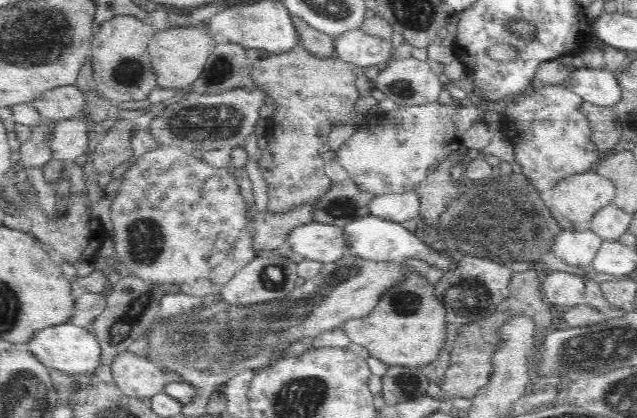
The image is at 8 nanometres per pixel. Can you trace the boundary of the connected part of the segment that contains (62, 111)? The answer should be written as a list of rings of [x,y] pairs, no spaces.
[[[66,85],[47,90],[27,104],[34,107],[43,119],[60,121],[77,119],[85,100],[86,96],[75,85]]]

